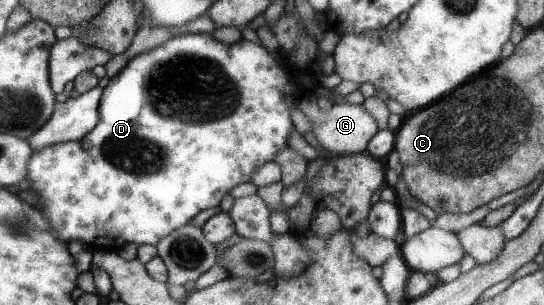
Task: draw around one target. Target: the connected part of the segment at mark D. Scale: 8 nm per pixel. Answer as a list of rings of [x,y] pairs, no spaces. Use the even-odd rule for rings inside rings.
[[[189,32],[176,35],[147,53],[135,56],[116,76],[109,79],[108,85],[102,91],[99,102],[100,118],[90,133],[89,144],[84,139],[82,142],[65,142],[41,150],[33,150],[27,165],[25,179],[32,182],[31,189],[34,189],[39,197],[39,205],[36,207],[42,205],[42,213],[44,213],[45,218],[48,218],[51,228],[56,231],[61,240],[70,243],[72,240],[79,239],[93,252],[96,250],[118,251],[130,242],[139,246],[155,246],[167,238],[172,231],[188,224],[195,215],[204,209],[220,206],[220,202],[227,193],[231,194],[236,186],[250,182],[259,167],[272,162],[288,146],[293,121],[290,107],[288,107],[285,98],[292,95],[295,100],[298,100],[300,84],[304,87],[303,95],[312,96],[314,87],[306,89],[306,85],[311,79],[317,80],[310,75],[308,69],[300,73],[300,81],[296,79],[292,65],[289,71],[282,70],[280,63],[276,60],[276,55],[272,55],[261,41],[255,42],[242,38],[236,43],[228,45],[214,39],[212,33]]]

